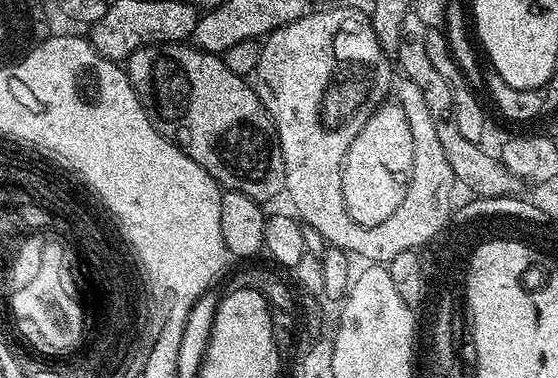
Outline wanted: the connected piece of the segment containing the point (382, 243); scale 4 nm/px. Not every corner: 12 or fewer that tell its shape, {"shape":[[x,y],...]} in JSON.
{"shape":[[415,113],[400,208],[370,226],[361,257],[389,264],[446,218],[456,179],[432,116]]}

